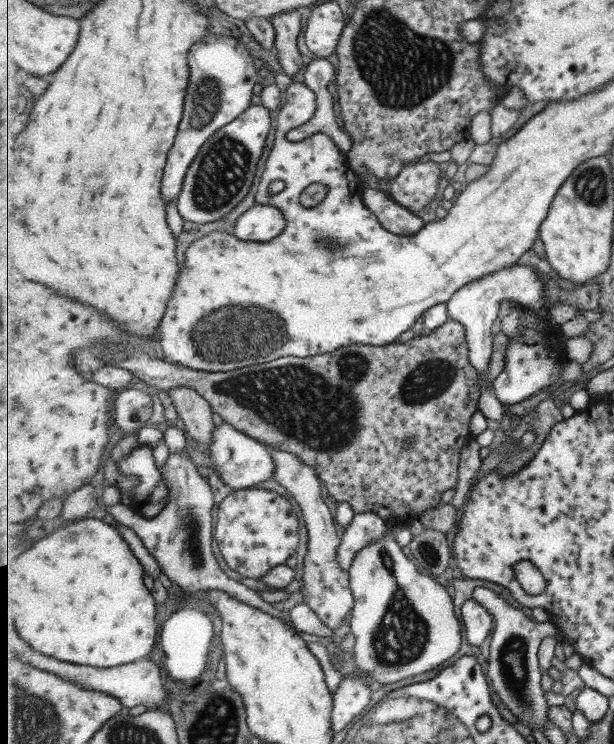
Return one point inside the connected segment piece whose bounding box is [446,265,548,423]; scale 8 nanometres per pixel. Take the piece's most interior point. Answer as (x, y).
(476, 306)

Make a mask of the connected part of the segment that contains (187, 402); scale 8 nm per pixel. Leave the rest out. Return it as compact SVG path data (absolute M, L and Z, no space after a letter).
M177 387L165 392L170 395L172 404L183 420L183 427L188 434L193 440L206 444L210 450L213 443L212 432L216 427L211 403L197 390L189 387Z

